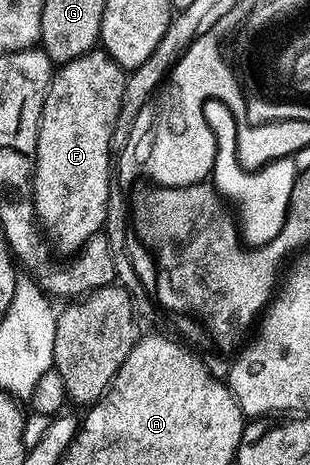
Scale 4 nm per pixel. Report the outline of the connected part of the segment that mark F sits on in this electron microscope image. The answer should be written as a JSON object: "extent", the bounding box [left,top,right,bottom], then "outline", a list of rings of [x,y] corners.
{"extent":[33,50,127,250],"outline":[[[92,50],[84,54],[81,58],[70,60],[68,64],[62,65],[52,75],[51,89],[47,92],[47,97],[43,103],[43,113],[41,114],[41,122],[39,123],[39,137],[37,138],[37,154],[35,155],[35,171],[33,173],[33,203],[35,205],[35,214],[38,223],[60,244],[63,248],[71,248],[70,250],[78,250],[83,247],[83,244],[91,235],[97,235],[107,223],[107,203],[113,194],[113,149],[111,146],[111,135],[113,134],[113,126],[117,120],[121,106],[121,98],[125,90],[125,82],[127,76],[125,69],[119,65],[108,54],[102,50]]]}

